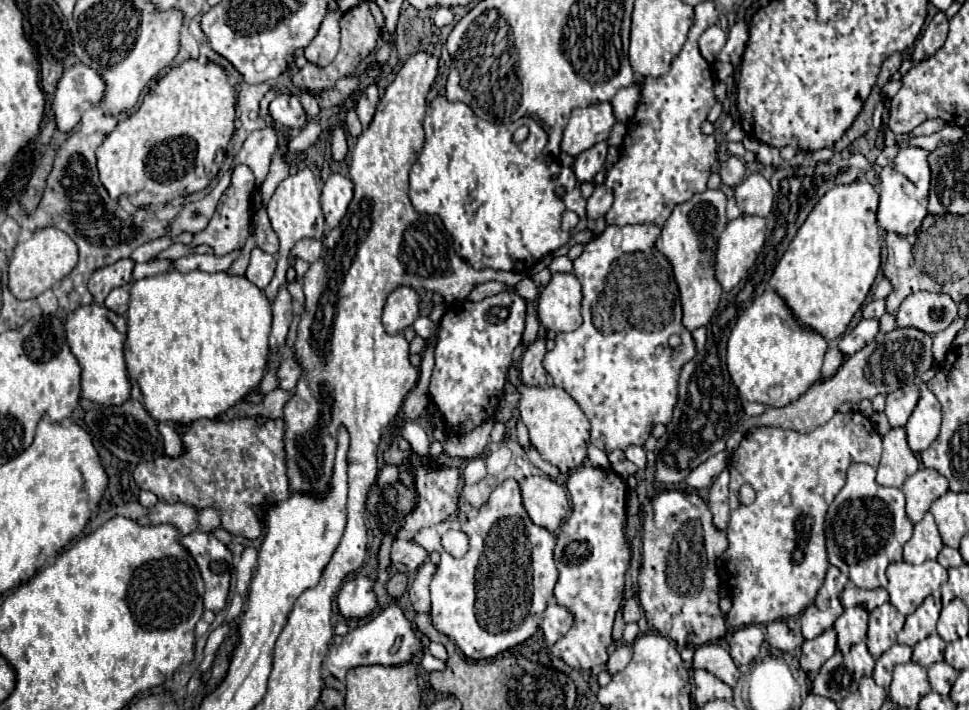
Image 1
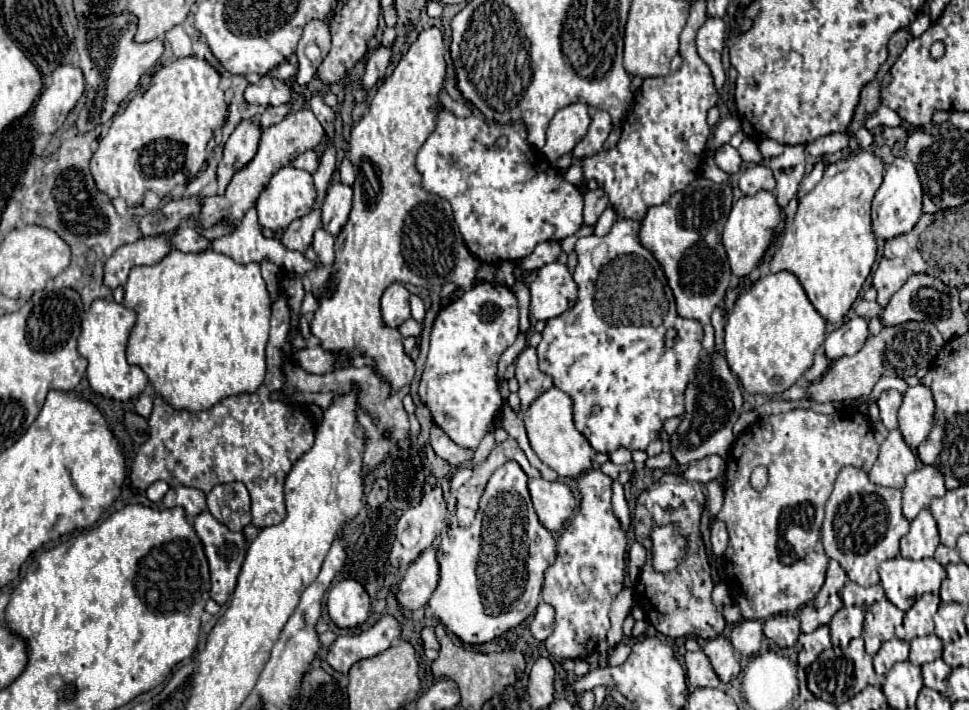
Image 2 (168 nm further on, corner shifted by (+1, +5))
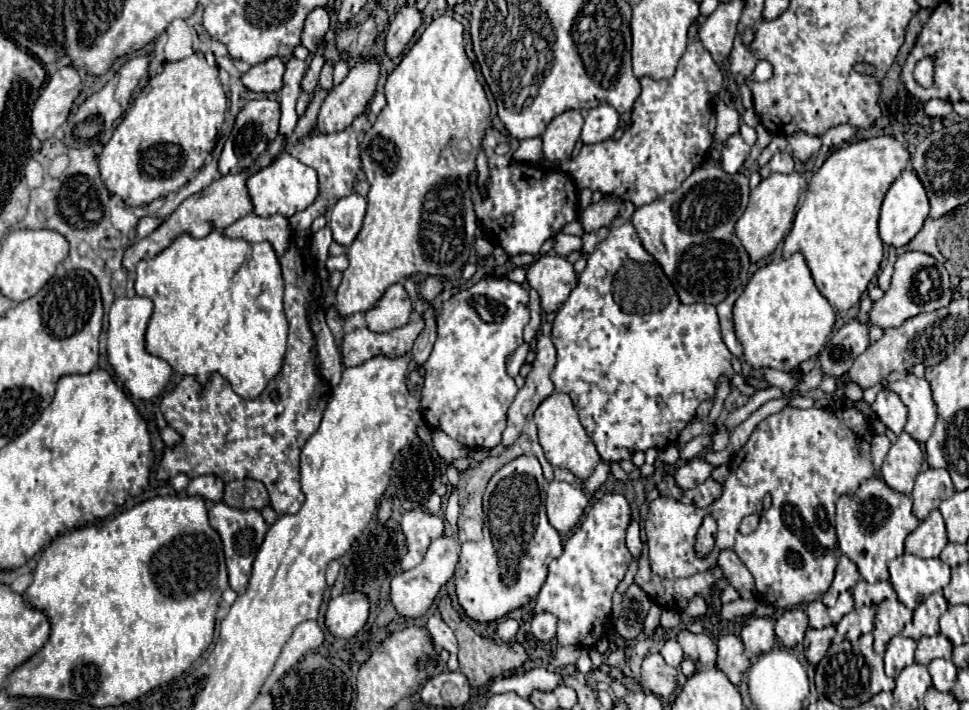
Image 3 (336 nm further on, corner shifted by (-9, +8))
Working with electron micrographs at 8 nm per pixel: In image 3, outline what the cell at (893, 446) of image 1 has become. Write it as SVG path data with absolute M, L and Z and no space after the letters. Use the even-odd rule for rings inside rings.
M902 431L882 463L882 479L888 483L888 487L910 493L914 479L920 473L922 461L924 453L920 445L906 431Z

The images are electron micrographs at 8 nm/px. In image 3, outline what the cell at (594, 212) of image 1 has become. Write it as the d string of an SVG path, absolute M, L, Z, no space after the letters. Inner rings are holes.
M610 195L602 197L598 203L588 205L582 211L582 217L580 217L580 223L584 225L584 231L598 231L600 227L610 225L618 215L620 205L622 205L622 201L616 199L616 197L610 197Z

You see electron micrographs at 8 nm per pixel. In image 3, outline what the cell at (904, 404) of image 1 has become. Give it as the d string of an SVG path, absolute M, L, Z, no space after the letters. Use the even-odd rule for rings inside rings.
M882 389L878 393L878 397L876 397L876 401L872 403L872 411L896 435L900 435L904 431L904 425L906 425L906 407L904 407L902 399L894 391Z

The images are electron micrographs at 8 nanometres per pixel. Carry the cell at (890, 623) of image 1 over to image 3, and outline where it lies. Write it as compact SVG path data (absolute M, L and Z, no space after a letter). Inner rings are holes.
M884 601L878 605L876 611L876 621L874 621L874 651L878 655L884 655L888 641L898 635L904 625L910 622L913 617L913 611L906 609L900 601Z

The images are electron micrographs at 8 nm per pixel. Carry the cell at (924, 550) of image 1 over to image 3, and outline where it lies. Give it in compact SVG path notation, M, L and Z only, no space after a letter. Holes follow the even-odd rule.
M934 509L914 533L906 537L906 551L916 555L916 557L938 557L940 551L946 547L948 537L946 537L946 525L938 509Z

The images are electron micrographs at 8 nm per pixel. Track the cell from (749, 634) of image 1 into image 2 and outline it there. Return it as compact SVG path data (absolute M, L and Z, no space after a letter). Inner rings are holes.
M742 620L734 626L730 642L740 656L754 656L760 650L762 642L762 622L760 620Z

